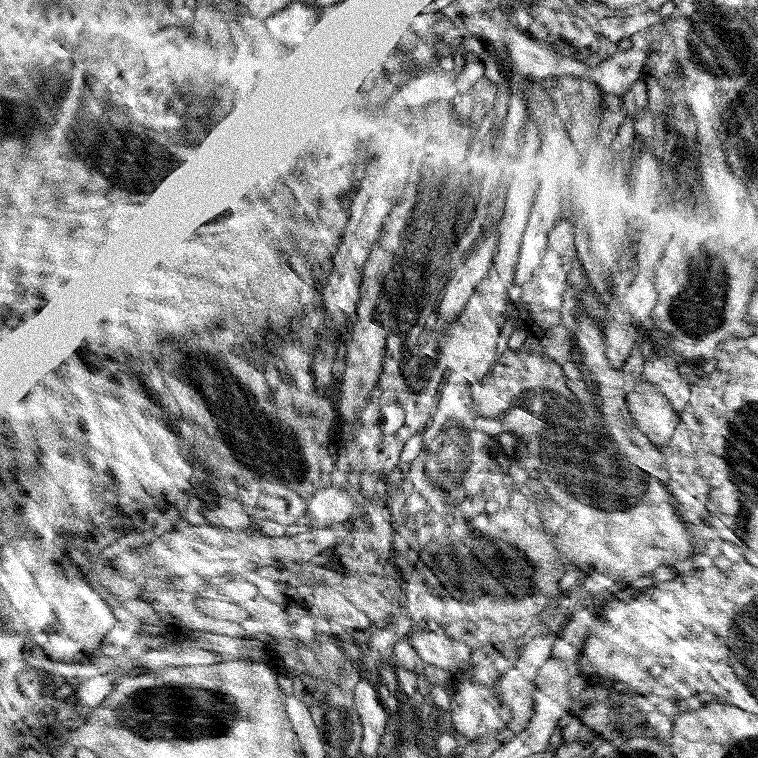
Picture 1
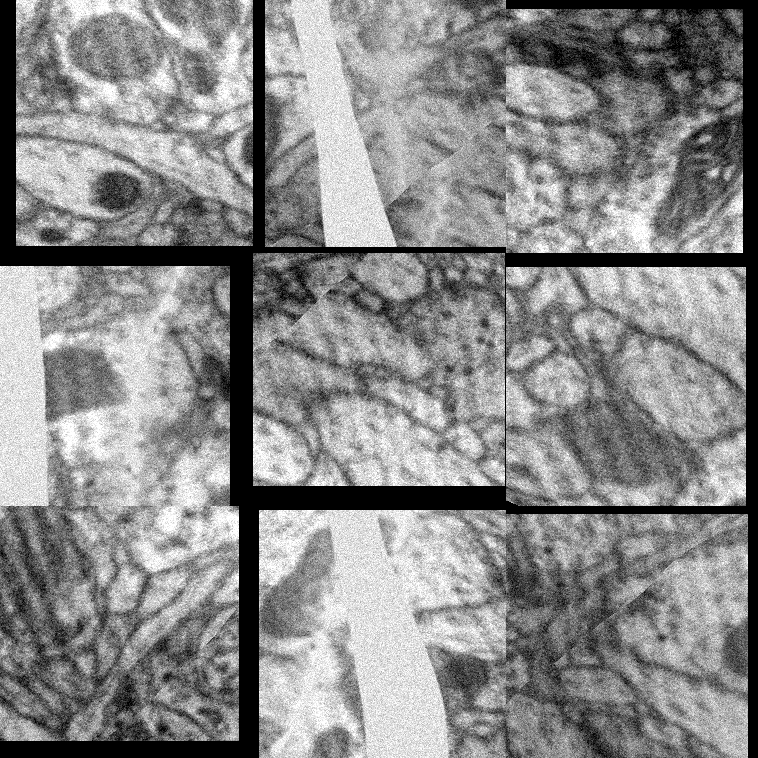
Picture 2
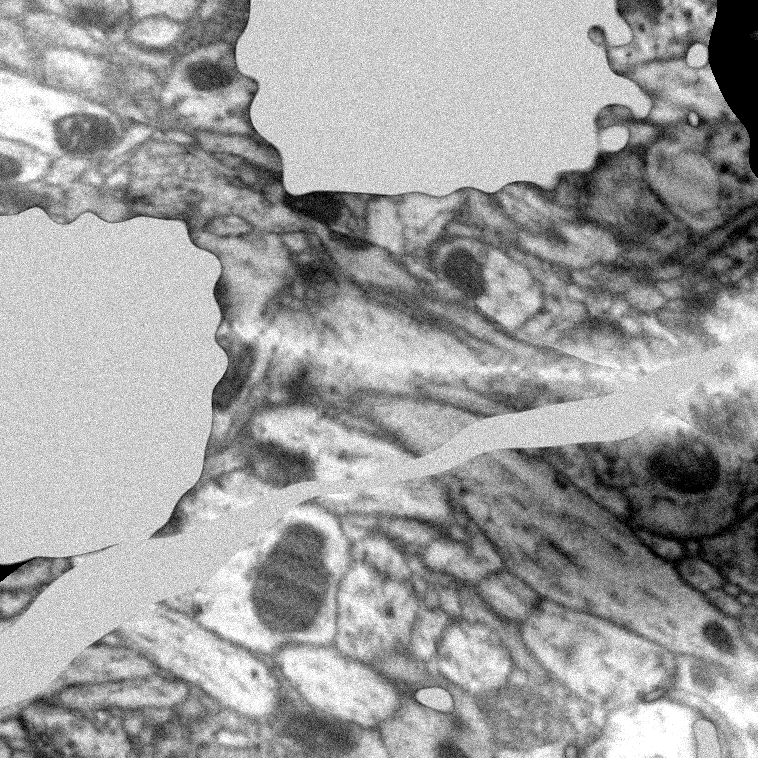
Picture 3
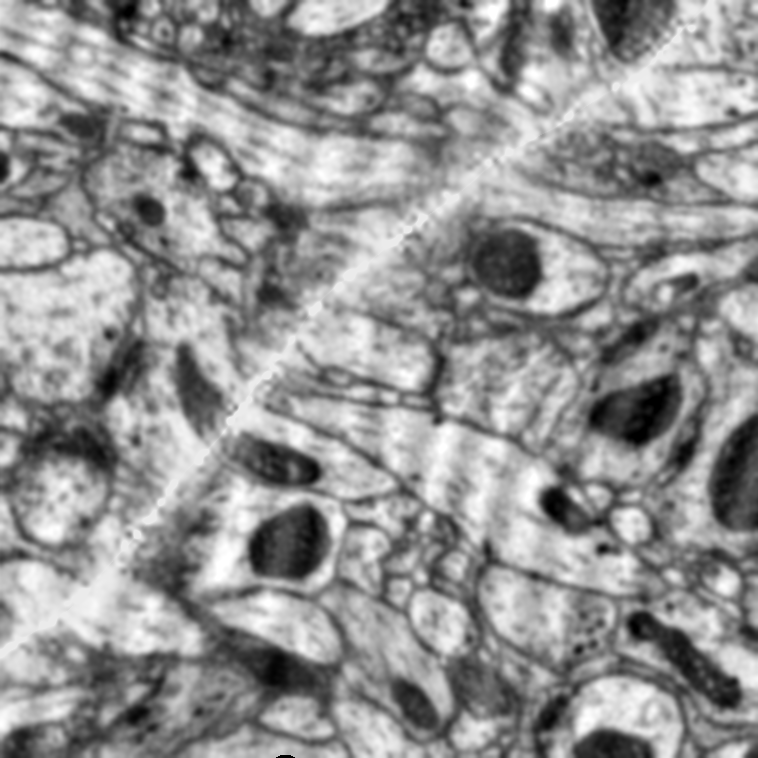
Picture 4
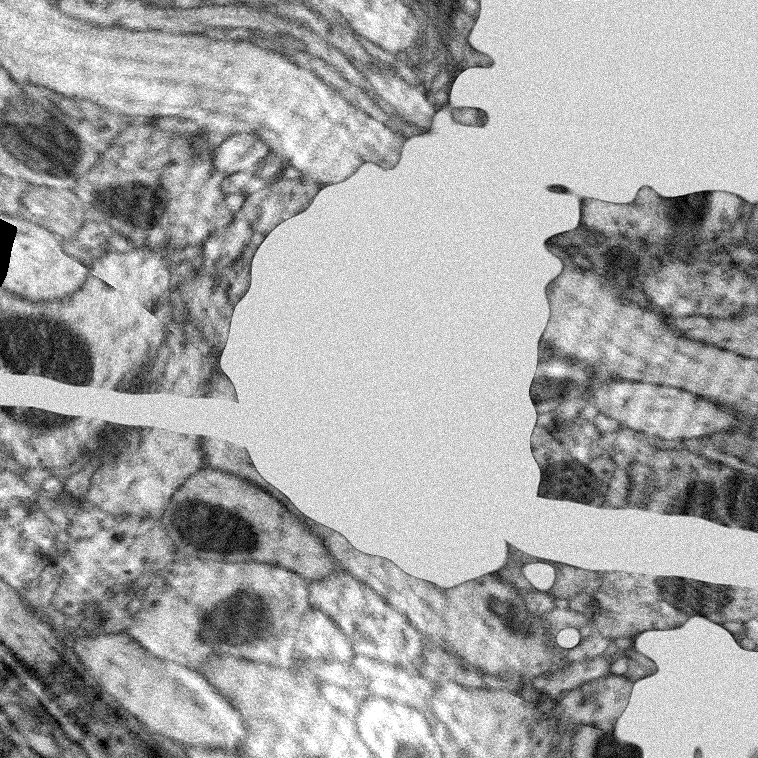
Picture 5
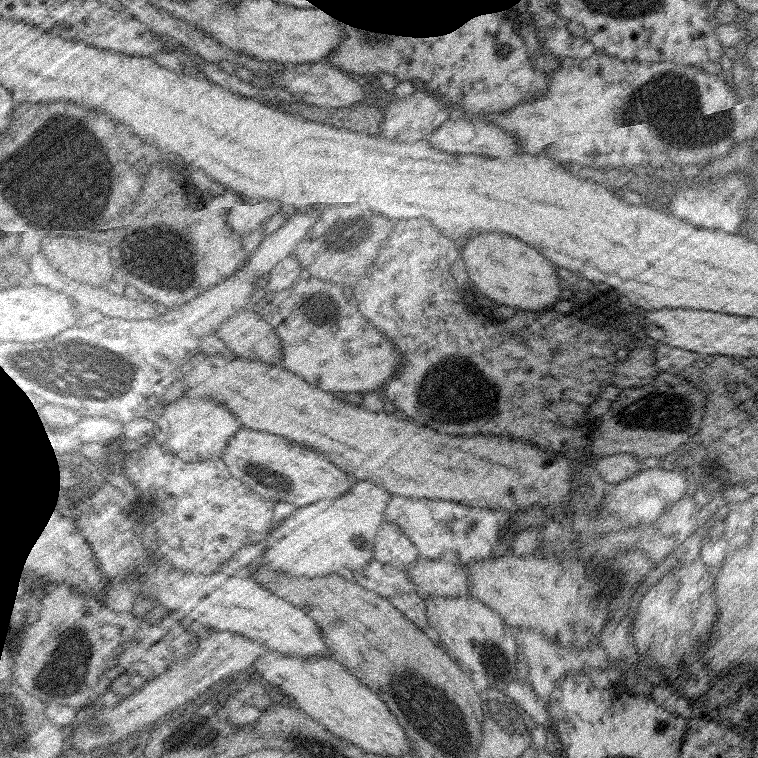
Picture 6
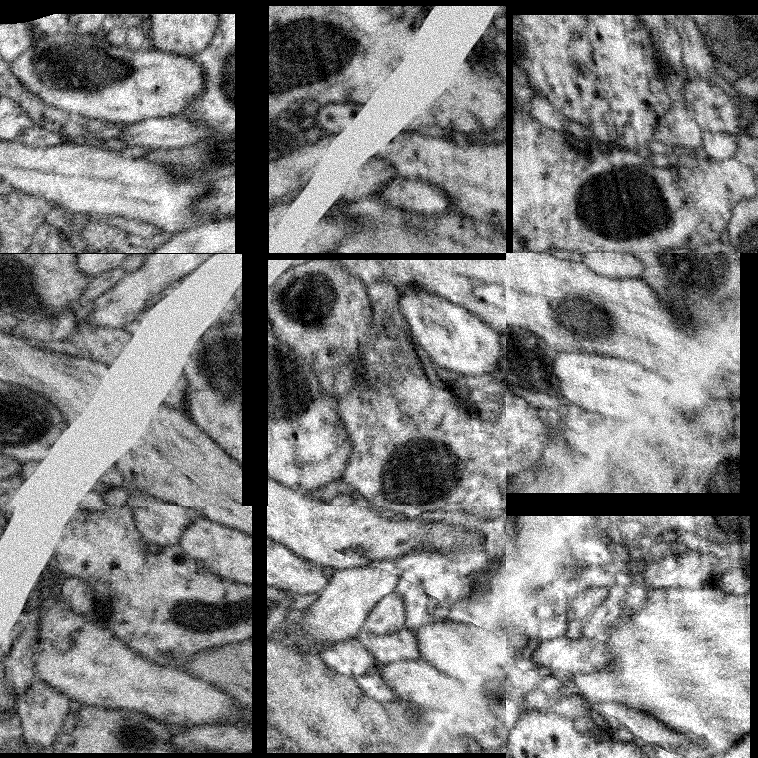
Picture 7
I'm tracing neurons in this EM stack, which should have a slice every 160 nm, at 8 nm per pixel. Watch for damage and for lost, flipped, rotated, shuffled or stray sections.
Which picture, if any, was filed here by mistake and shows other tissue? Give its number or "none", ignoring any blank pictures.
1

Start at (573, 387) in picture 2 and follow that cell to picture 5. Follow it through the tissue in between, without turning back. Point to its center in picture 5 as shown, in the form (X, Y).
(398, 736)

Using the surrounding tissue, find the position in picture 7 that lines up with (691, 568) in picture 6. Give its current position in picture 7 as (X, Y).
(625, 631)

